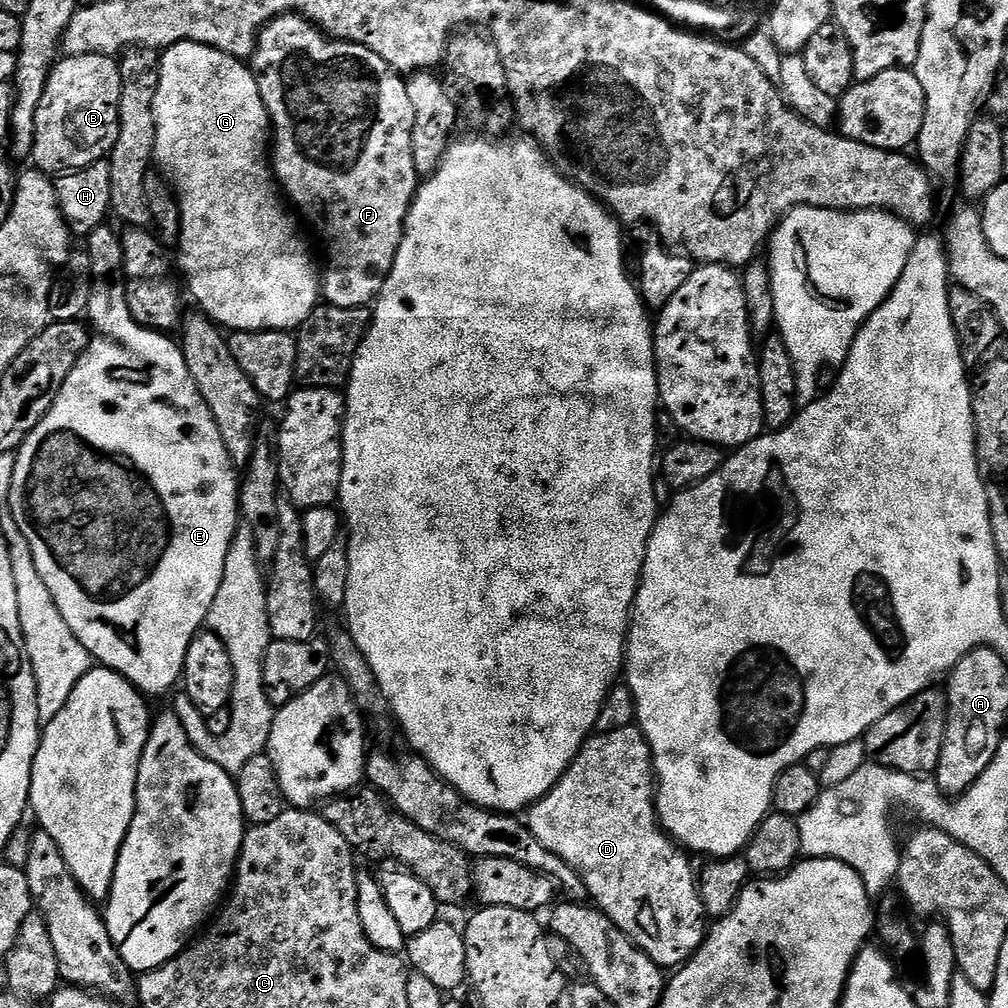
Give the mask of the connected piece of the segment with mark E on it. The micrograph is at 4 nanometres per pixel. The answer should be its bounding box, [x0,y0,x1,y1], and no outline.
[10,226,240,698]

